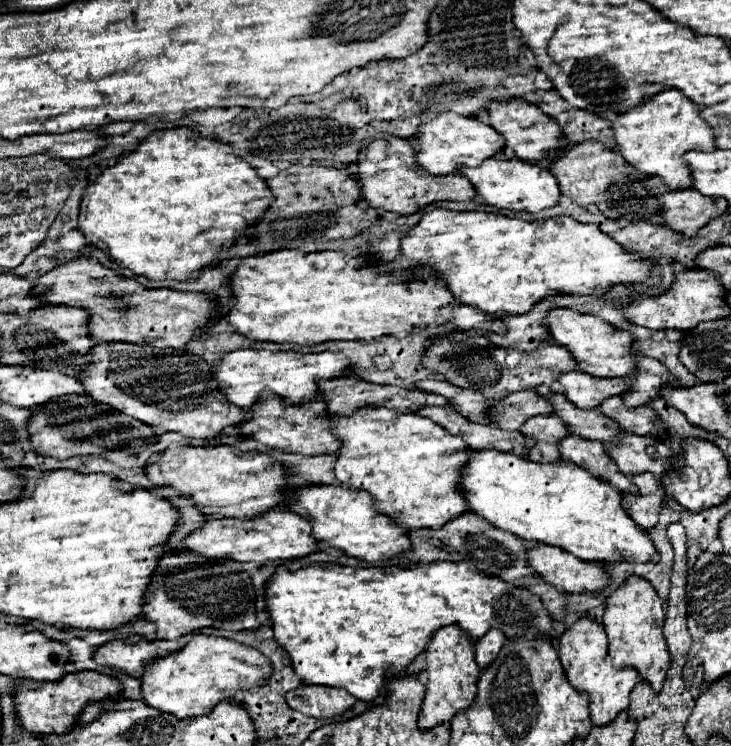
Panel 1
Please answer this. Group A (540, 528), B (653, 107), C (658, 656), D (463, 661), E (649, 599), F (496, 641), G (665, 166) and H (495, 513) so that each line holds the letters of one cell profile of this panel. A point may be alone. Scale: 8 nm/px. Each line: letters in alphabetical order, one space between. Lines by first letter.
A H
B G
C E
D
F

